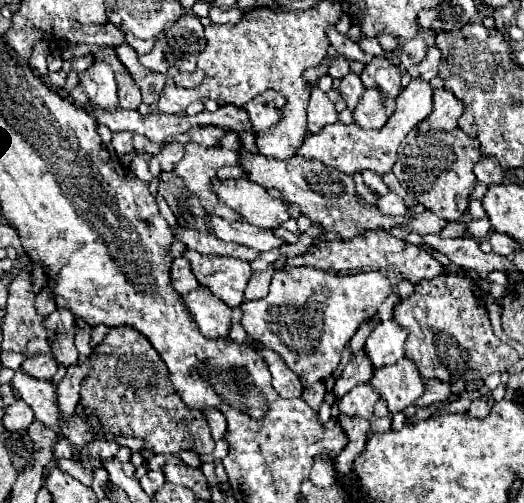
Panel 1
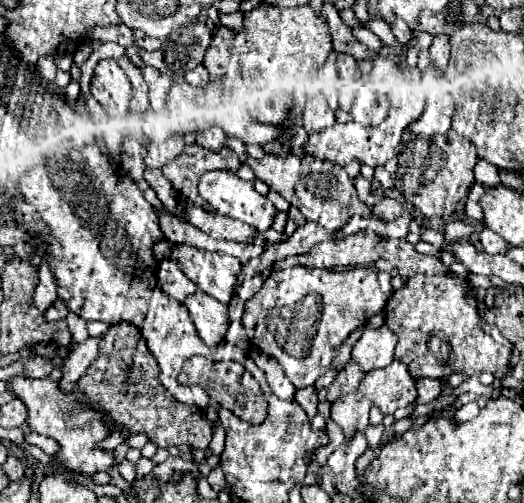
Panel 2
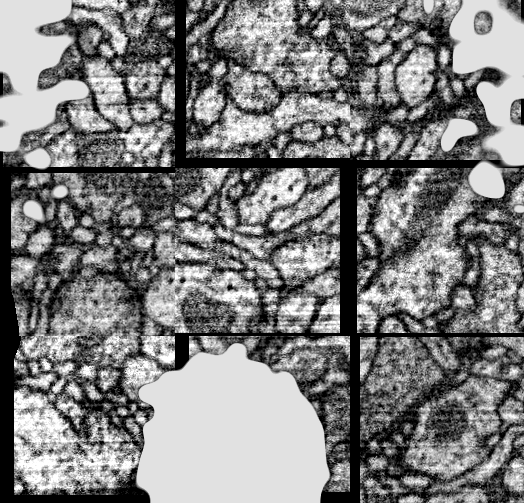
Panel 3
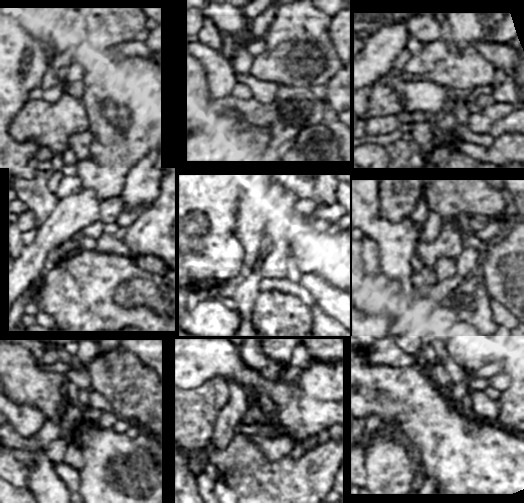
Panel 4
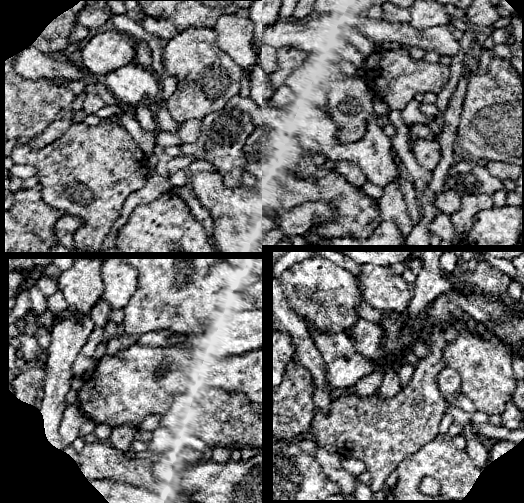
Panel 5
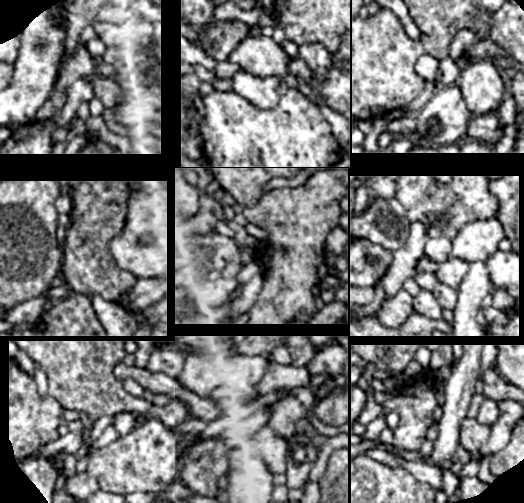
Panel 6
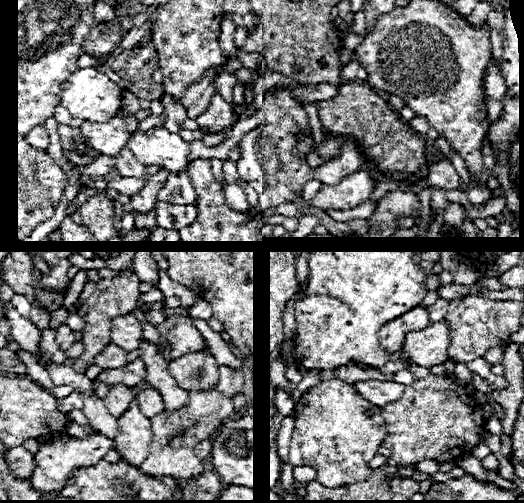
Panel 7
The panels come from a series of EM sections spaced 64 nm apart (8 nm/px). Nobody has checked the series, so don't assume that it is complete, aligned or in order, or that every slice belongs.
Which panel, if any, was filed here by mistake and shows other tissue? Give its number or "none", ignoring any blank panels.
none

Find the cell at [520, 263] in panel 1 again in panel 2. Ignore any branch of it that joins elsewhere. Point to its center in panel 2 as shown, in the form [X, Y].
[522, 255]

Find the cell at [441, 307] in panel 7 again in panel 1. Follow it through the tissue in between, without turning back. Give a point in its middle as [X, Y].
[358, 370]

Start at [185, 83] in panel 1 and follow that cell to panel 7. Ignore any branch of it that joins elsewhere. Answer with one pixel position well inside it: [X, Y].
[99, 215]

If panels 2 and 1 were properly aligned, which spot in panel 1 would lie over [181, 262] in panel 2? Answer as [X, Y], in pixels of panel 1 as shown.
[187, 261]

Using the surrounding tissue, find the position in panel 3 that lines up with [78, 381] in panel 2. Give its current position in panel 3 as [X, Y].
[449, 382]

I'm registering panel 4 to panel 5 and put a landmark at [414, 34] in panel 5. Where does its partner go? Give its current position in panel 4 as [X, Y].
[490, 152]

